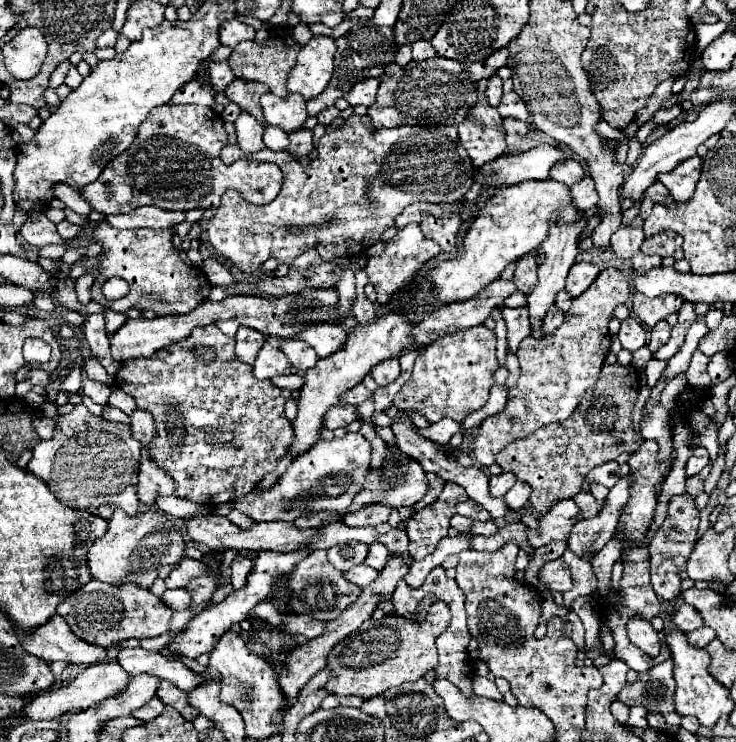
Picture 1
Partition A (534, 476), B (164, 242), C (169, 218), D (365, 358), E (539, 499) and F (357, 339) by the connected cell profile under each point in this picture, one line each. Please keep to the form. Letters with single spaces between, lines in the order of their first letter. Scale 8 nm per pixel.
A E
B
C
D F

